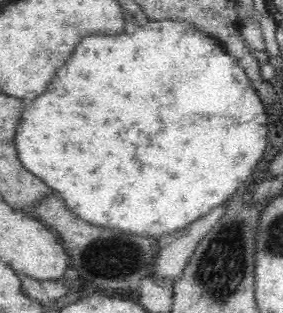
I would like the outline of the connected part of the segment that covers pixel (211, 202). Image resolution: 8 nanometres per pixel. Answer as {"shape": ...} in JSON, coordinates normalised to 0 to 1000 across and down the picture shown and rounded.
{"shape":[[[580,61],[527,64],[512,83],[488,80],[473,105],[456,112],[431,102],[413,112],[314,109],[297,118],[261,157],[254,185],[177,256],[163,294],[134,307],[106,345],[85,351],[71,403],[64,403],[64,428],[57,428],[57,473],[64,473],[64,498],[85,537],[113,550],[120,562],[148,569],[198,613],[219,613],[198,623],[219,633],[233,661],[261,674],[290,706],[332,722],[565,764],[572,748],[590,751],[622,735],[643,735],[678,709],[700,706],[700,696],[735,684],[784,645],[809,649],[799,639],[834,620],[834,607],[869,581],[869,569],[890,550],[905,553],[905,524],[940,486],[943,428],[940,345],[926,319],[912,313],[905,284],[890,281],[876,243],[841,204],[834,182],[799,166],[784,141],[774,141],[774,131],[749,112],[661,83],[650,67]]]}

